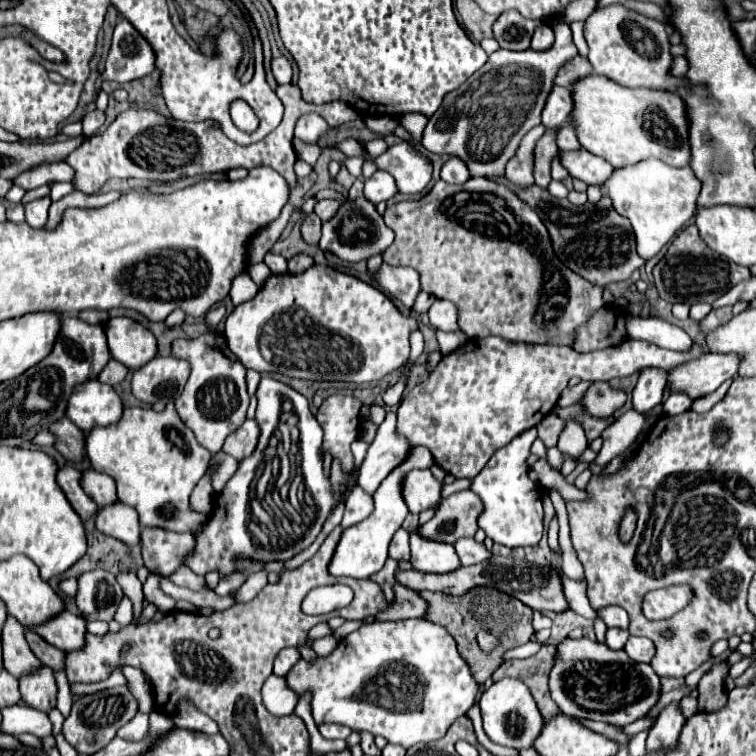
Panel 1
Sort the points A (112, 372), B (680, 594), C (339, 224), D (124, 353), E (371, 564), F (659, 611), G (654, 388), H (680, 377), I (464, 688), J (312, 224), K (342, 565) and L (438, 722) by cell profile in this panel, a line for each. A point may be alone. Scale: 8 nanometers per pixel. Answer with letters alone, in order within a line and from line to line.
A
B F
C
D
E K
G
H
I L
J

